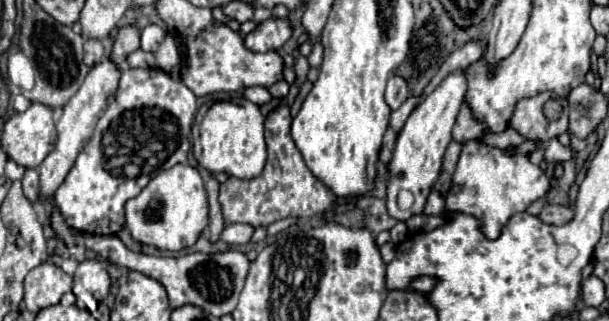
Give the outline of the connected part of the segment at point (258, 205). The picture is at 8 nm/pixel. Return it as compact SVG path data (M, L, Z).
M278 106L272 110L265 120L265 141L267 145L268 160L260 176L248 180L228 178L224 184L220 184L220 204L224 222L246 222L256 226L268 226L280 218L288 216L318 216L326 212L334 196L332 192L312 176L312 172L306 168L296 144L290 138L290 108Z

